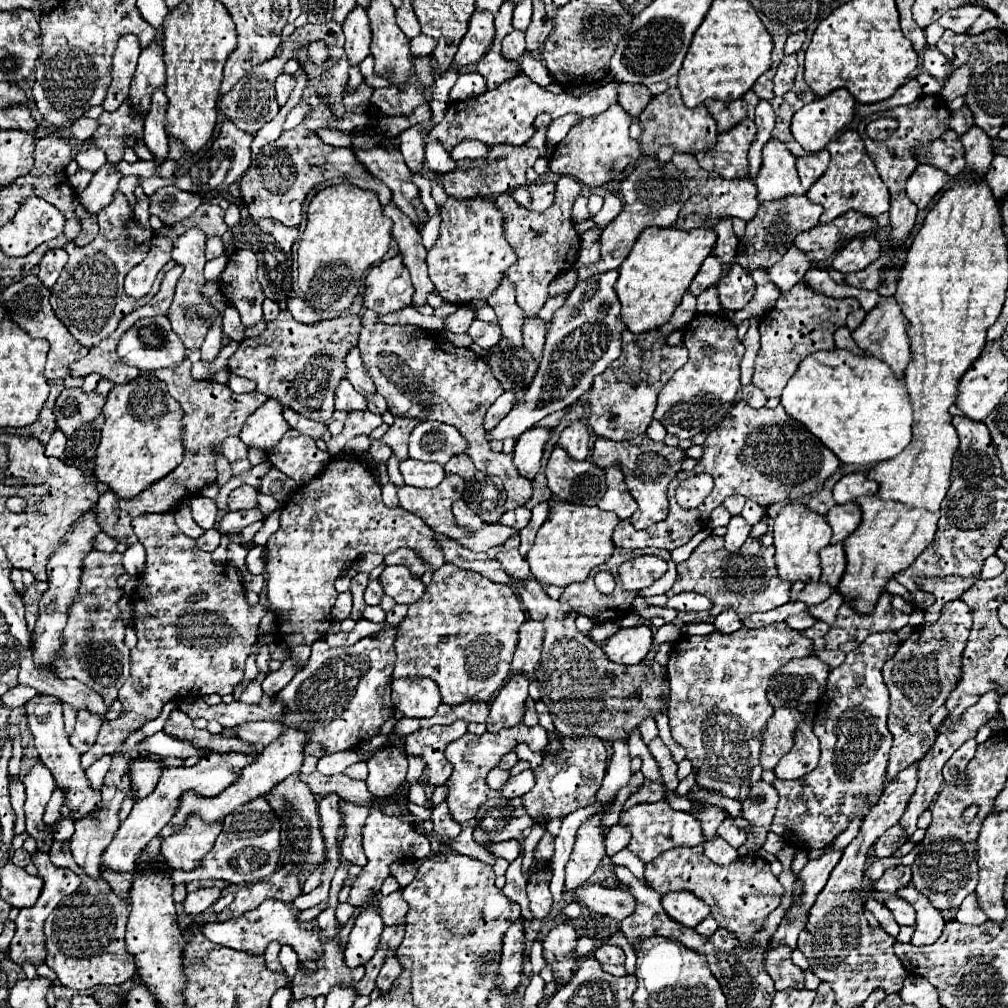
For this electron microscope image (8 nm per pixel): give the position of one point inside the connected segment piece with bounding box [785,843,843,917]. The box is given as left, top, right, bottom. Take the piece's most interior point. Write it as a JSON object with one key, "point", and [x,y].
{"point":[815,874]}

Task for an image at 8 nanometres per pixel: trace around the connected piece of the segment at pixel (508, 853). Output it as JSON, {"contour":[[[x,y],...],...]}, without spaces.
{"contour":[[[505,841],[503,845],[493,845],[491,849],[493,849],[495,857],[503,857],[507,861],[515,861],[519,851],[521,851],[521,845],[517,841]]]}

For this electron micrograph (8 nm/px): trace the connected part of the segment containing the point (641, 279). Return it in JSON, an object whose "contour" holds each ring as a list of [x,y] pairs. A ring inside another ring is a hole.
{"contour":[[[647,227],[635,241],[631,253],[619,267],[619,279],[615,283],[617,297],[623,305],[623,321],[633,333],[645,333],[665,325],[683,293],[689,289],[705,257],[715,245],[713,229],[683,231],[677,227]]]}

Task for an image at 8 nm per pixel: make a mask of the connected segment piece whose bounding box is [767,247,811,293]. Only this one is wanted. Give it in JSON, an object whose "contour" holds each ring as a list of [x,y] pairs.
{"contour":[[[791,247],[783,255],[783,259],[777,261],[767,273],[769,273],[771,281],[781,289],[781,293],[785,293],[803,279],[803,275],[807,273],[809,267],[811,267],[811,261],[799,249]]]}

